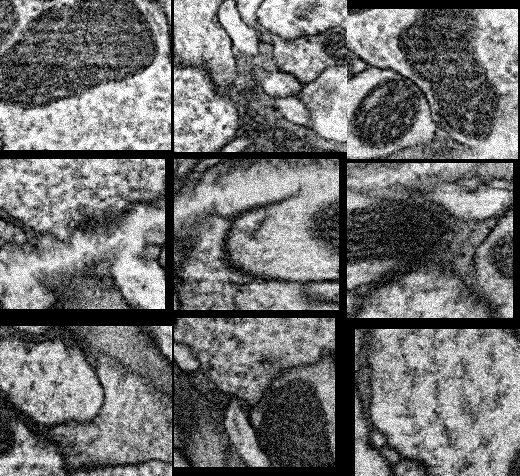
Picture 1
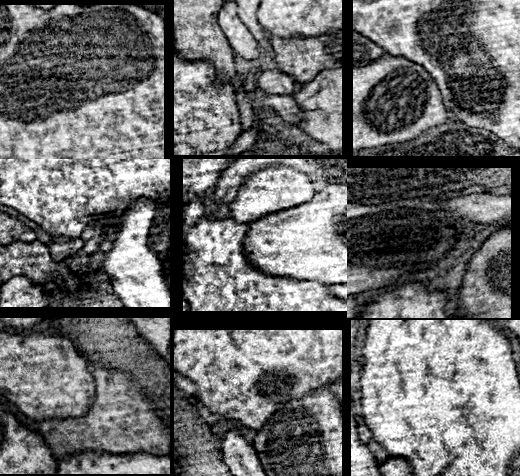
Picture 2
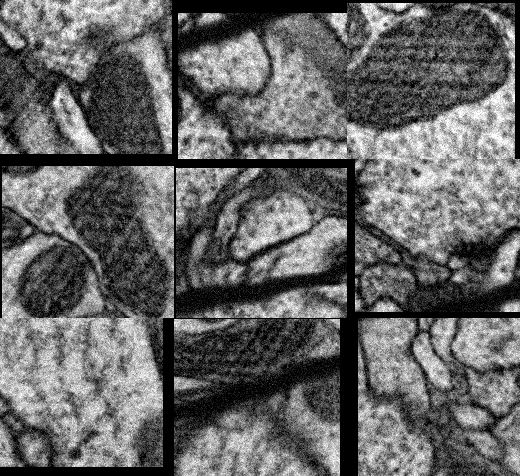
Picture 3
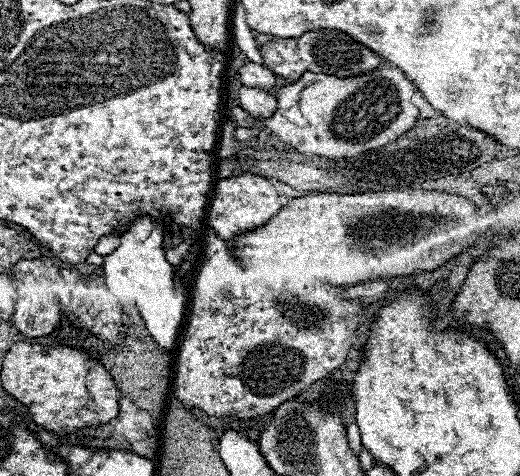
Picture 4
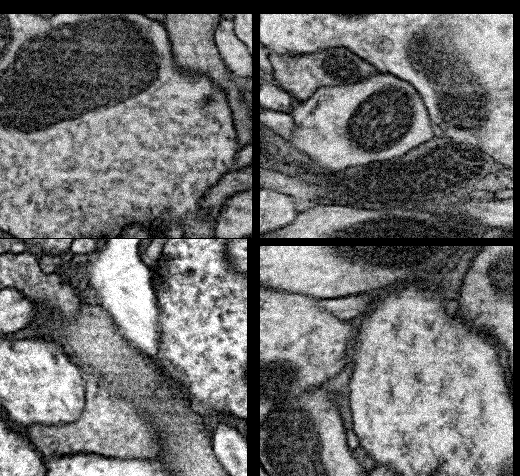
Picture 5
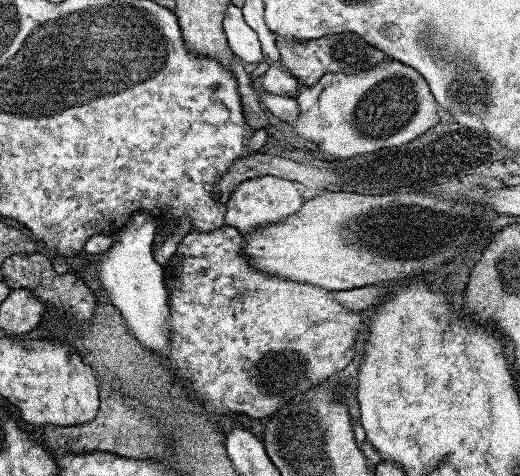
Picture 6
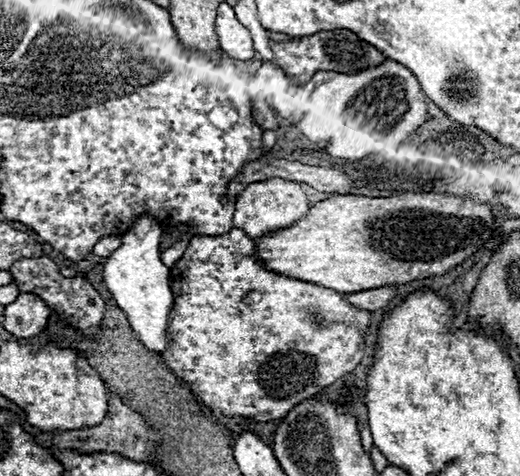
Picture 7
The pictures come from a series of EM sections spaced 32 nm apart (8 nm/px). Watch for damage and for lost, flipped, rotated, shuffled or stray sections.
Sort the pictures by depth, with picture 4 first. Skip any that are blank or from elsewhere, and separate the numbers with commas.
4, 7, 6, 5, 2, 3, 1

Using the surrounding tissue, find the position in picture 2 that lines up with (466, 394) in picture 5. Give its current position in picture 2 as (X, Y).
(478, 388)

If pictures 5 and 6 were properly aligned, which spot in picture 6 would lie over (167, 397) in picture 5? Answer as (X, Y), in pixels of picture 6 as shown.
(181, 396)

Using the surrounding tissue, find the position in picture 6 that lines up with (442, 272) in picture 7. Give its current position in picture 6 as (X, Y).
(435, 270)

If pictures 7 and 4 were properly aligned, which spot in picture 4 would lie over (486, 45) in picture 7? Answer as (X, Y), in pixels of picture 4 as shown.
(482, 47)

